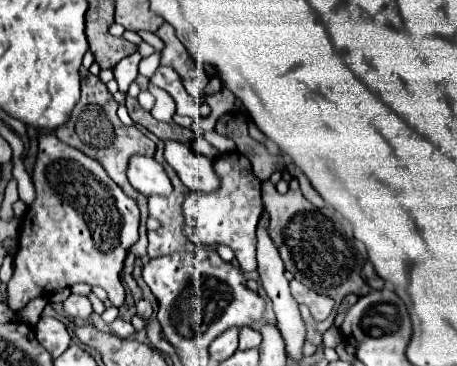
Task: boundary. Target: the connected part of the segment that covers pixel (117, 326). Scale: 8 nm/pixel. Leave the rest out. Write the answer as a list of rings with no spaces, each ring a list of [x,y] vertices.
[[[117,317],[109,327],[111,327],[111,333],[117,335],[117,337],[121,337],[121,339],[127,339],[127,337],[135,335],[135,327],[131,323],[123,321],[121,317]]]

